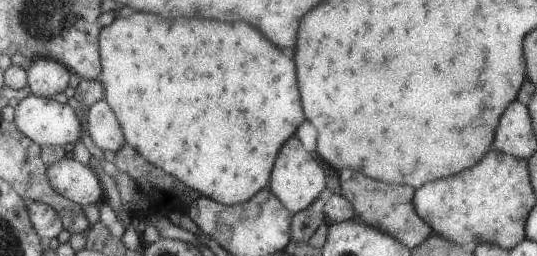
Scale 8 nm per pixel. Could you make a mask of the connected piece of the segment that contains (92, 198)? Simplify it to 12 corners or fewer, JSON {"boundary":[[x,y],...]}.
{"boundary":[[75,159],[47,169],[57,193],[82,207],[106,198],[97,174]]}

